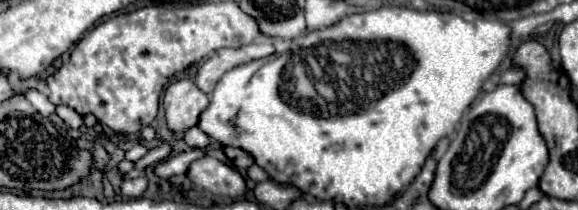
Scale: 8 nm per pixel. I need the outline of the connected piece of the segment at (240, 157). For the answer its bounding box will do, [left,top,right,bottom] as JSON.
[224,146,254,170]

